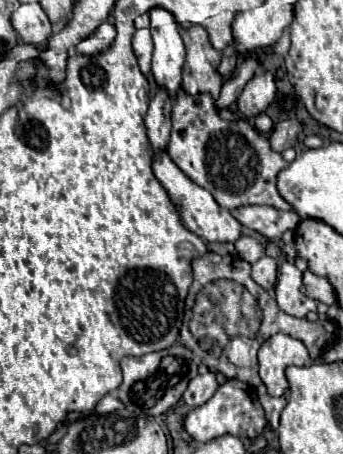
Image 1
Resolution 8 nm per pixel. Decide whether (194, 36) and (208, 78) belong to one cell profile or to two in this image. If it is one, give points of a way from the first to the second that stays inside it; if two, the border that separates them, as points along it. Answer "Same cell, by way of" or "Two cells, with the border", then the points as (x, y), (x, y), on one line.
Same cell, by way of (200, 57)

